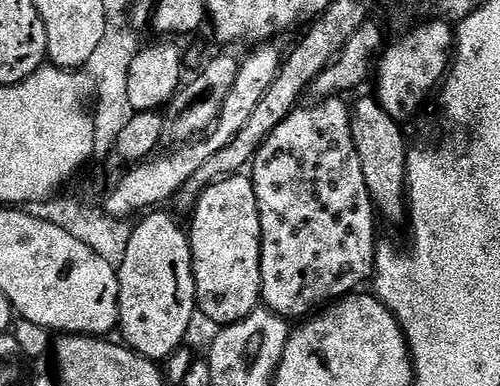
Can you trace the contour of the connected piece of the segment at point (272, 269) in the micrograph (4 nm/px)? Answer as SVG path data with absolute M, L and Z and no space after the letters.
M333 97L320 99L313 107L297 106L286 121L266 137L250 164L260 218L262 303L288 321L303 320L317 309L353 294L371 280L376 270L378 212L372 204L366 177L362 177L362 161L352 132L352 108L344 101Z

